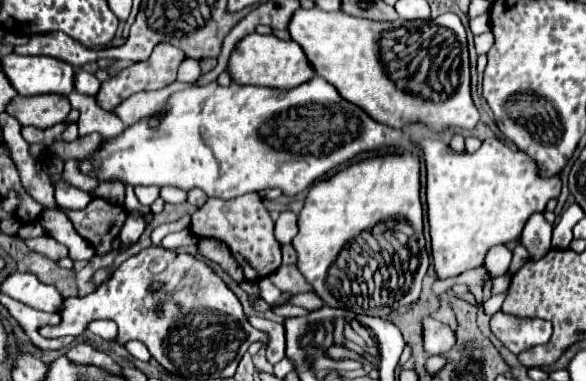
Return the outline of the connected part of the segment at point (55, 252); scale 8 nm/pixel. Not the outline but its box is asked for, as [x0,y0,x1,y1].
[25,237,67,261]

